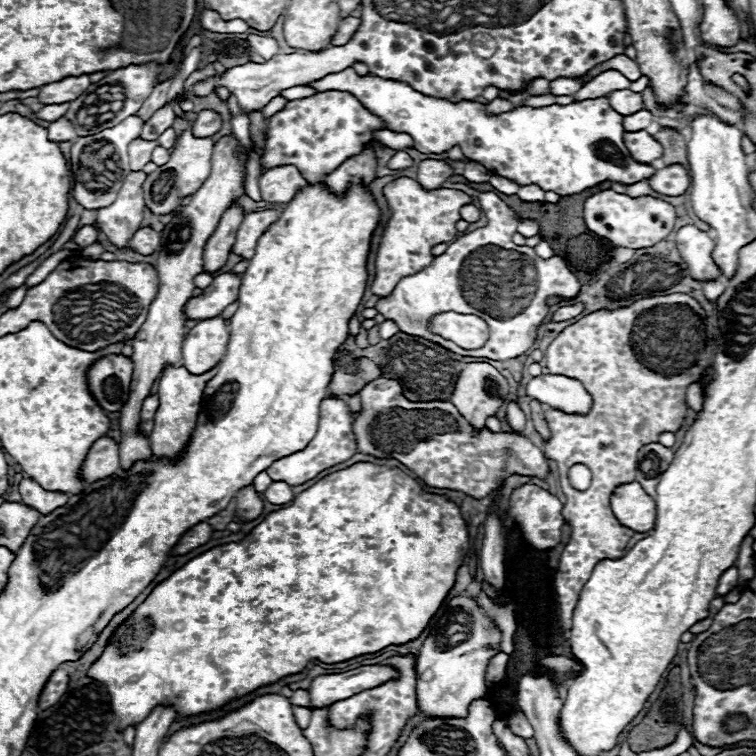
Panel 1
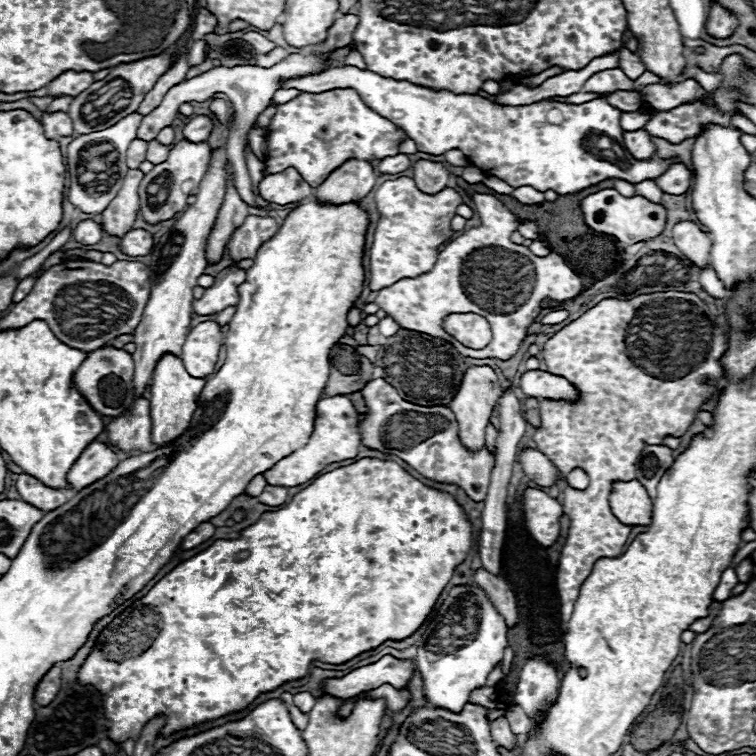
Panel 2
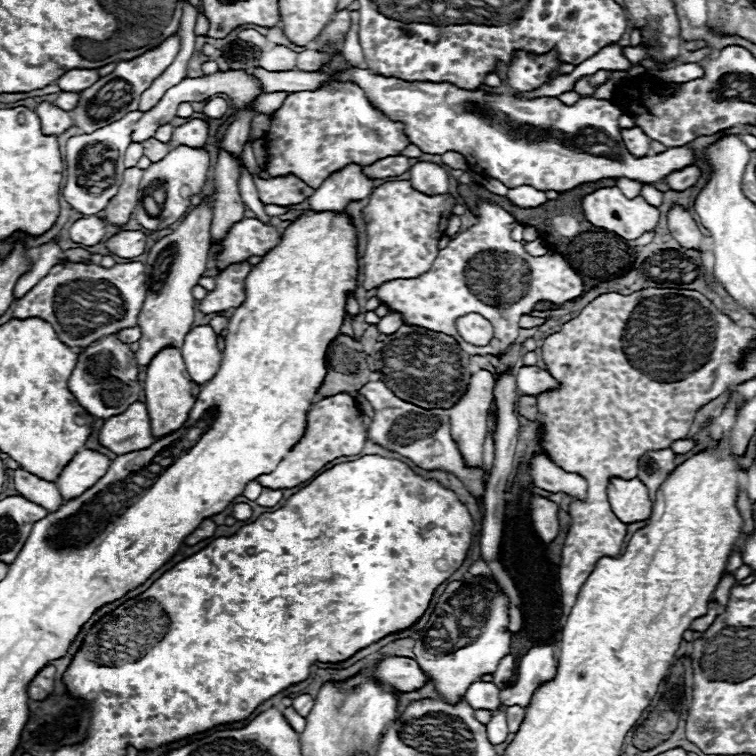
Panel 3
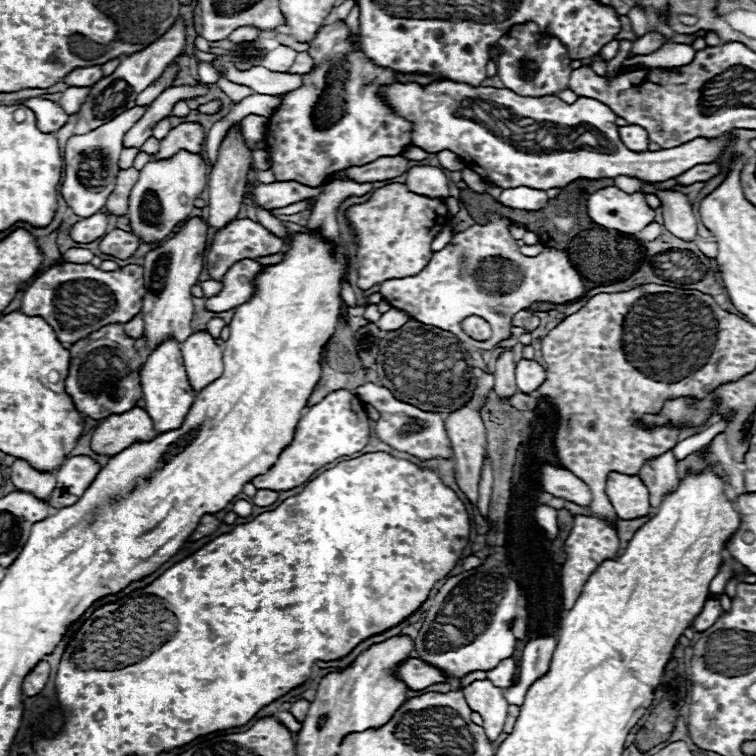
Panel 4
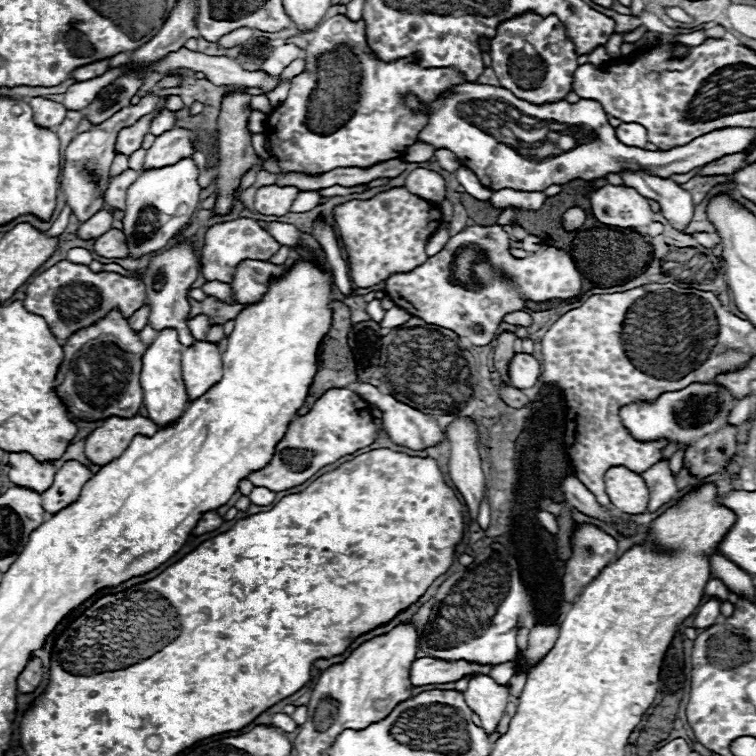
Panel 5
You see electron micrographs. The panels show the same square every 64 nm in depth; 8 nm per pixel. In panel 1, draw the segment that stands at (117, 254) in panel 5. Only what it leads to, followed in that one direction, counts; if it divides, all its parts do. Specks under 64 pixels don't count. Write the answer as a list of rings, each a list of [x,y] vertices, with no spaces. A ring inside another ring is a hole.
[[[140,228],[130,240],[130,248],[144,256],[154,254],[160,248],[160,232],[156,232],[152,228]]]

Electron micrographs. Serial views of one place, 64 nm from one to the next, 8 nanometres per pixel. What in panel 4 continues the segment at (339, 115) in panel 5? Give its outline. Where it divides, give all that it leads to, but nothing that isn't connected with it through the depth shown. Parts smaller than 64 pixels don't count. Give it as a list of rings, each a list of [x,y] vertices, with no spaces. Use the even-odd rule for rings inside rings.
[[[344,22],[322,26],[316,38],[310,42],[308,48],[310,56],[314,58],[314,70],[310,74],[304,74],[304,86],[288,92],[280,104],[278,110],[272,112],[268,120],[266,130],[266,142],[272,152],[270,154],[270,170],[276,176],[276,180],[298,180],[306,186],[318,188],[324,184],[324,180],[344,168],[350,166],[362,166],[370,164],[382,156],[398,156],[406,150],[406,146],[412,144],[410,130],[412,124],[404,118],[394,116],[394,112],[376,96],[378,84],[386,84],[386,80],[418,80],[418,84],[430,84],[436,82],[432,76],[402,76],[394,70],[376,68],[362,50],[354,50],[348,42],[348,26]]]

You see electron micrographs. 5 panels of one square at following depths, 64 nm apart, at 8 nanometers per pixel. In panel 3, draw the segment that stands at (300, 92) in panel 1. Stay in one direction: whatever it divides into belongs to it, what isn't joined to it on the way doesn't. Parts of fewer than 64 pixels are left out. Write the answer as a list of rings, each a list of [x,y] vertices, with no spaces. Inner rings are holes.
[[[270,92],[270,94],[262,94],[258,100],[256,100],[256,112],[262,112],[262,114],[272,114],[276,112],[284,100],[286,100],[286,92]]]

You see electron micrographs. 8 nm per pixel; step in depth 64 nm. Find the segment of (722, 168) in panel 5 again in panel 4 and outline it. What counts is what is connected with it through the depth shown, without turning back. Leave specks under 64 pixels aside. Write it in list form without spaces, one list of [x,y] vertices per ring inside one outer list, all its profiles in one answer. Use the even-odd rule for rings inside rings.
[[[698,164],[690,170],[686,170],[684,174],[676,176],[676,184],[678,186],[688,186],[688,184],[694,184],[694,182],[704,182],[712,176],[716,176],[720,172],[718,164]]]

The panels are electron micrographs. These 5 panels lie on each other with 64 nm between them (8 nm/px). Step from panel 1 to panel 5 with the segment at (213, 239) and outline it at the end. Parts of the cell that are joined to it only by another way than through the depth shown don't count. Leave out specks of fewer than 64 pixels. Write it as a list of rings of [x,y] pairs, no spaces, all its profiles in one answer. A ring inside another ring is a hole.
[[[230,94],[224,98],[222,102],[222,110],[218,116],[218,156],[220,156],[220,164],[218,164],[218,174],[216,174],[216,204],[214,204],[214,212],[218,216],[226,216],[232,212],[234,208],[234,192],[240,186],[242,176],[246,174],[248,168],[252,168],[258,162],[258,156],[250,144],[252,134],[248,132],[246,124],[248,124],[248,116],[250,116],[250,94]]]

